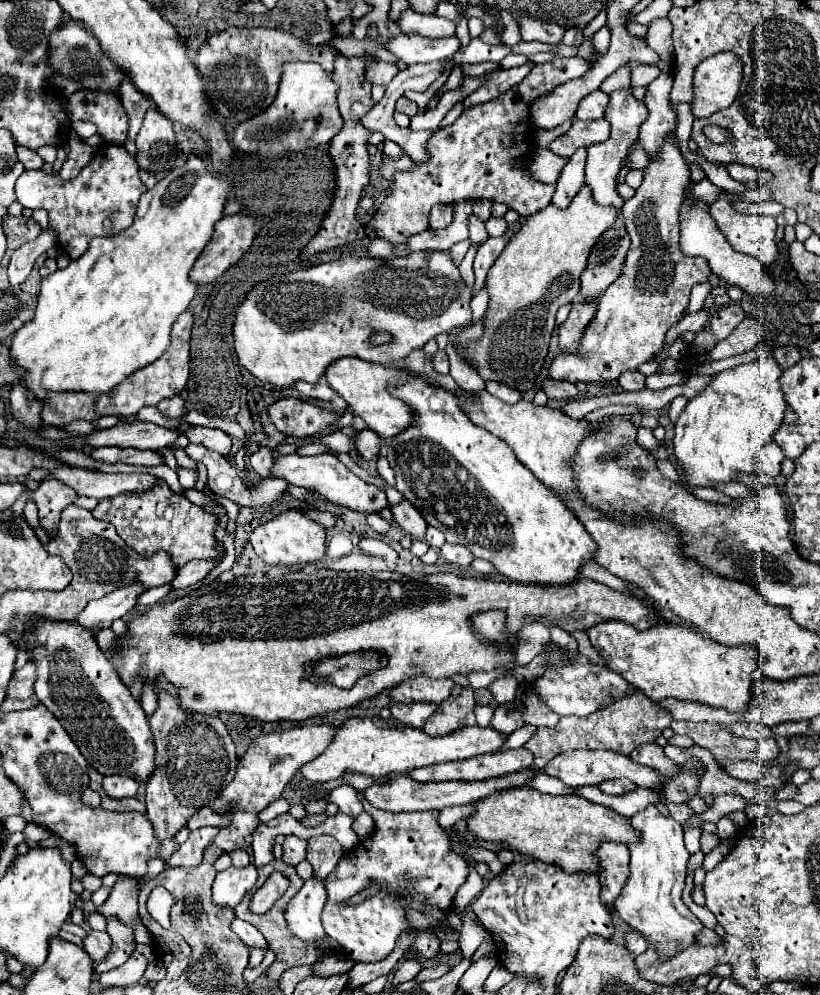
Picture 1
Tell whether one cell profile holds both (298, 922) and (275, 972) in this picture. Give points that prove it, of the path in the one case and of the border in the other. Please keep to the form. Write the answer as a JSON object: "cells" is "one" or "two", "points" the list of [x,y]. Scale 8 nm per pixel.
{"cells":"two","points":[[286,909],[287,925],[290,932],[296,938],[308,944],[321,944],[327,942],[328,938]]}

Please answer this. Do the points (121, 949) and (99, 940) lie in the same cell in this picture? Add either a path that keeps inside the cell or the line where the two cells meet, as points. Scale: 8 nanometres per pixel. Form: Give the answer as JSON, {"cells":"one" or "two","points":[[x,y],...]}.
{"cells":"two","points":[[95,963],[104,961],[104,958],[106,958],[106,956],[109,954],[109,951],[111,950],[112,939],[106,931]]}

